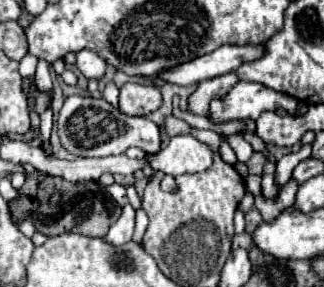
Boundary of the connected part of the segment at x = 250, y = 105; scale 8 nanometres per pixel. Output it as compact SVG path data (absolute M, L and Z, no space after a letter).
M238 81L234 89L218 101L210 103L210 119L216 123L238 121L238 119L258 119L266 109L276 111L284 109L288 113L296 113L302 107L302 101L274 91L262 83Z

